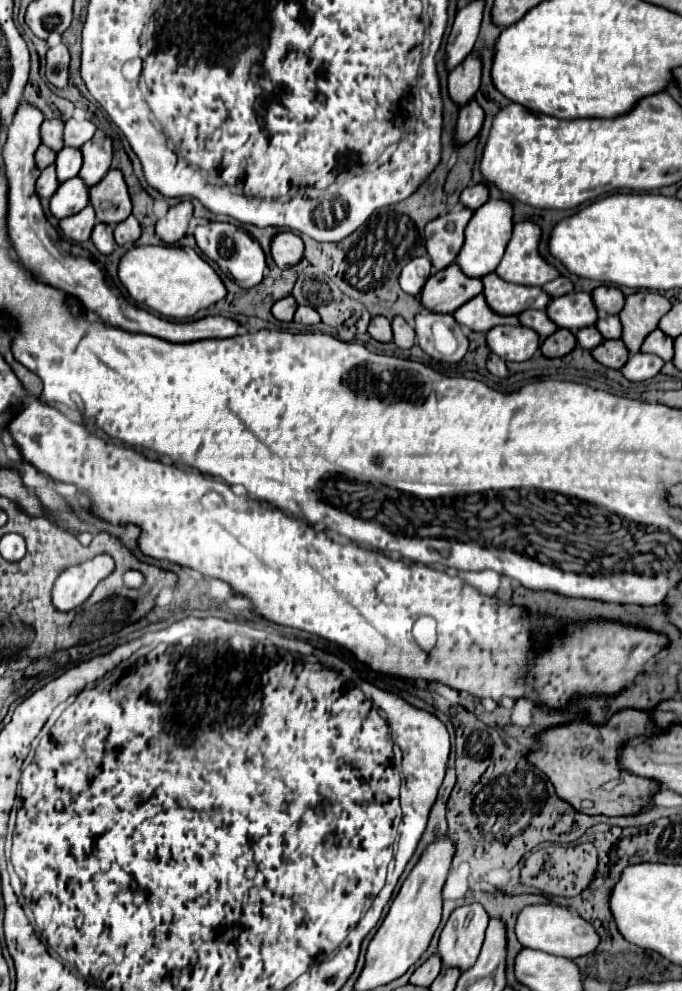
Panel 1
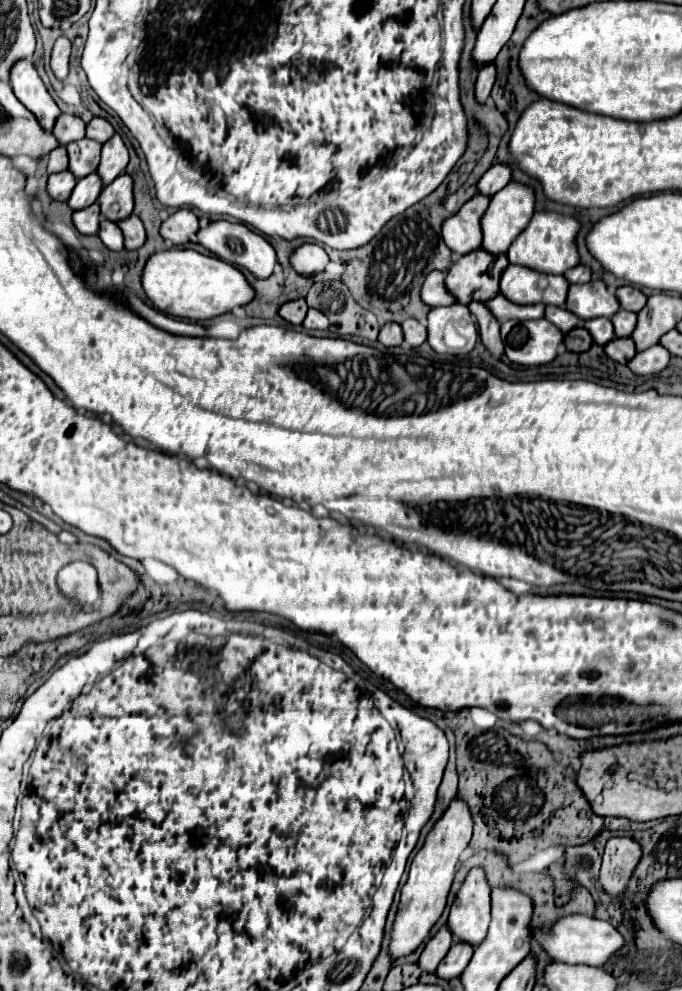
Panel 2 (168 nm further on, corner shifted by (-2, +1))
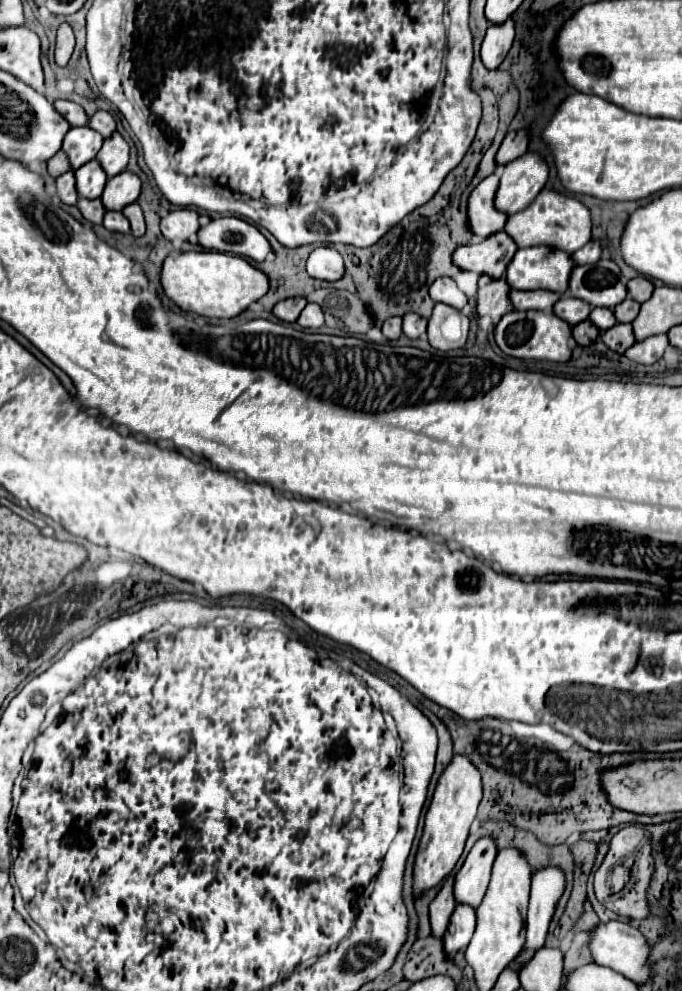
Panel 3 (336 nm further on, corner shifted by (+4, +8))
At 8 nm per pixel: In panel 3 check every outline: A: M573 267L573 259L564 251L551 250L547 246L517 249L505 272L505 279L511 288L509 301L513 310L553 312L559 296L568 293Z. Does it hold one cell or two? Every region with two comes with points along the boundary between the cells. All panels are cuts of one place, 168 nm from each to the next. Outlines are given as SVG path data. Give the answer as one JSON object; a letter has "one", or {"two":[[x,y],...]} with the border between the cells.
{"A":{"two":[[511,289],[545,289],[551,290],[558,296]]}}

